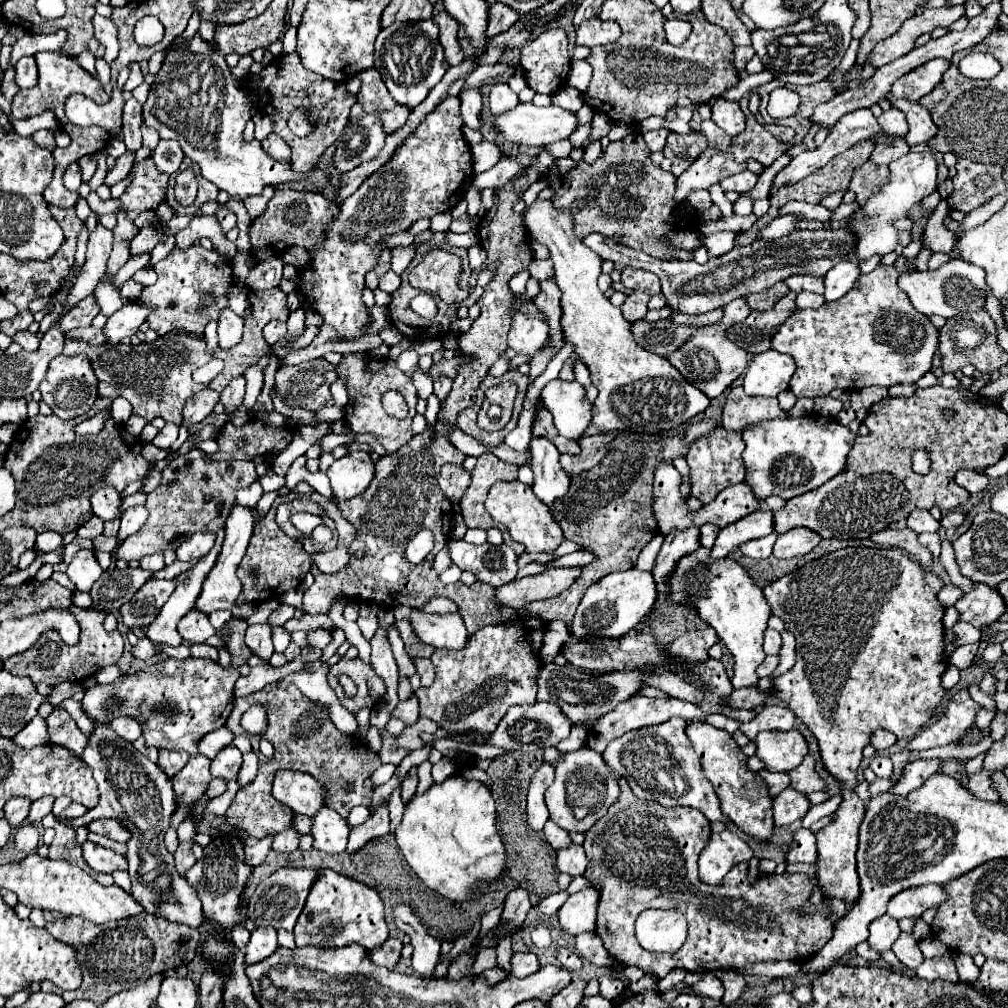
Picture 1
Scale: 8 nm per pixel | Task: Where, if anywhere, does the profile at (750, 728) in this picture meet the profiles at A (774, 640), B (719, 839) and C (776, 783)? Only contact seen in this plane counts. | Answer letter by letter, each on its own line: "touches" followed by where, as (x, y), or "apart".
A: apart
B: apart
C: apart

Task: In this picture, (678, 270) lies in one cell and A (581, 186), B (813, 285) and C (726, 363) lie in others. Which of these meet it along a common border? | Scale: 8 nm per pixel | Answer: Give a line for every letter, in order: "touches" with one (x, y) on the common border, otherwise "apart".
A: touches (626, 245)
B: touches (803, 273)
C: touches (731, 300)

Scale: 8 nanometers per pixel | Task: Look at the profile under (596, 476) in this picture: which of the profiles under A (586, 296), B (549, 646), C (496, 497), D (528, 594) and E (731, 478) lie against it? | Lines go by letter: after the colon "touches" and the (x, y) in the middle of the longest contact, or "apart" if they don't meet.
A: touches (635, 434)
B: touches (559, 619)
C: touches (557, 522)
D: touches (555, 596)
E: touches (698, 438)

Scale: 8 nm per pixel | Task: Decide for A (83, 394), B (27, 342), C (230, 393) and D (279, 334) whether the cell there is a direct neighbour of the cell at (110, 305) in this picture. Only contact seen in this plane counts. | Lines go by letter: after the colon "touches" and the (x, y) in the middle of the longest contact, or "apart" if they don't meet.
A: apart
B: apart
C: apart
D: apart

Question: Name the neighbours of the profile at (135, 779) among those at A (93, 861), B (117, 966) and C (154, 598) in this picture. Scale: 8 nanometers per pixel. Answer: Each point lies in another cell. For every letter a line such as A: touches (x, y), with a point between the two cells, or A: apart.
A: touches (127, 862)
B: touches (171, 920)
C: apart

